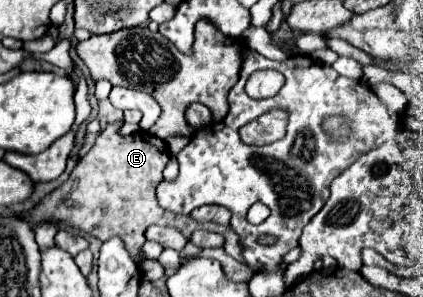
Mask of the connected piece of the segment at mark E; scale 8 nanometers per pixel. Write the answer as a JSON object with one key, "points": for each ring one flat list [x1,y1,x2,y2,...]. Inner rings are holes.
{"points":[[109,124,101,134,97,136,93,148,77,162,71,176,63,182,63,186,55,188,43,200,19,214,25,222,31,226,37,226,41,222,55,222,65,224,69,228,83,230,101,242,107,242,113,236,123,238,127,252,133,256,133,260,139,264,139,248,145,242,145,230,151,224,159,226,173,226,177,228,185,238,191,238,195,230,211,230,225,236,224,250,235,260,241,260,241,246,239,236,233,234,229,226,213,224,213,222,195,222,191,216,177,216,173,212,167,212,159,208,155,198,155,186,161,180,163,168,169,162,169,150,165,140,149,134,149,132,135,132,131,136,119,136,117,134,119,124]]}

